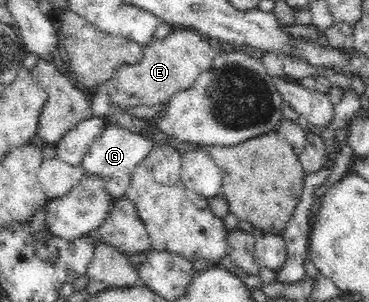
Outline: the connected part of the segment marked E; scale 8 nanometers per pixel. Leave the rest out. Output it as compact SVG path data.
M174 27L164 39L152 39L143 47L143 57L136 64L120 65L102 84L116 106L159 106L168 102L176 92L188 90L200 74L212 68L214 57L220 52L215 42L196 31Z

